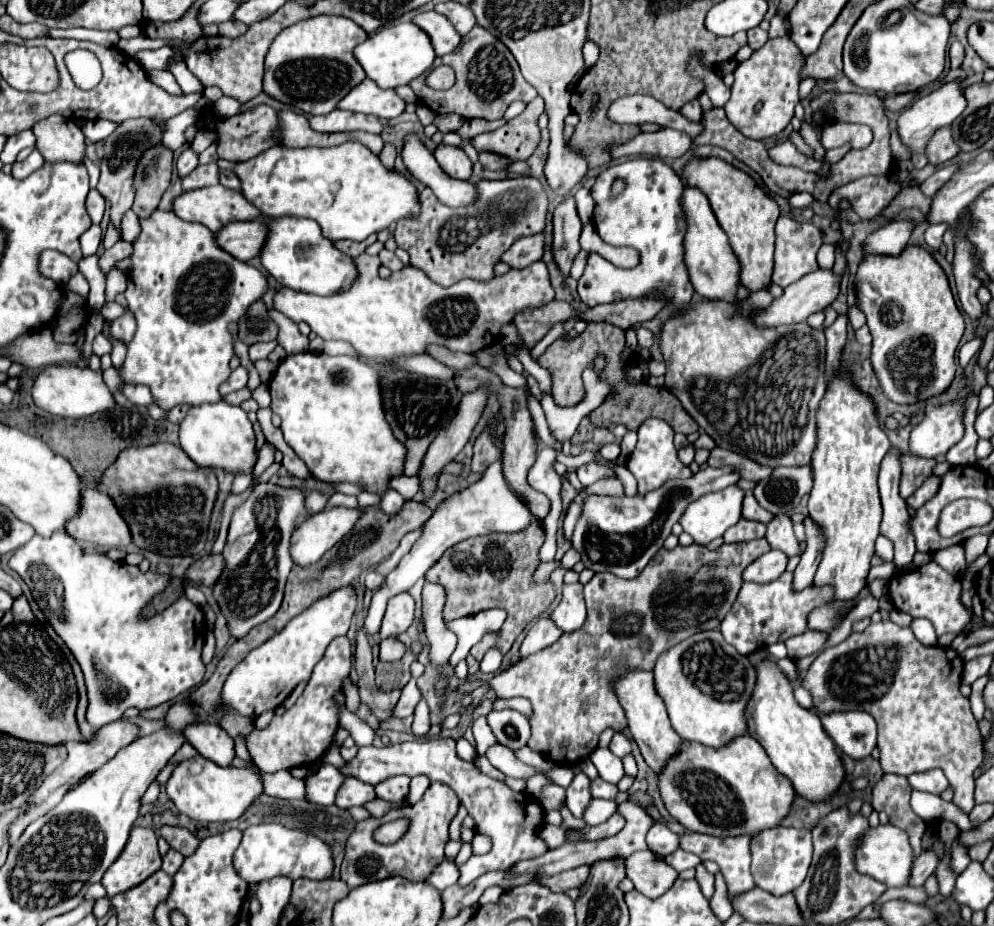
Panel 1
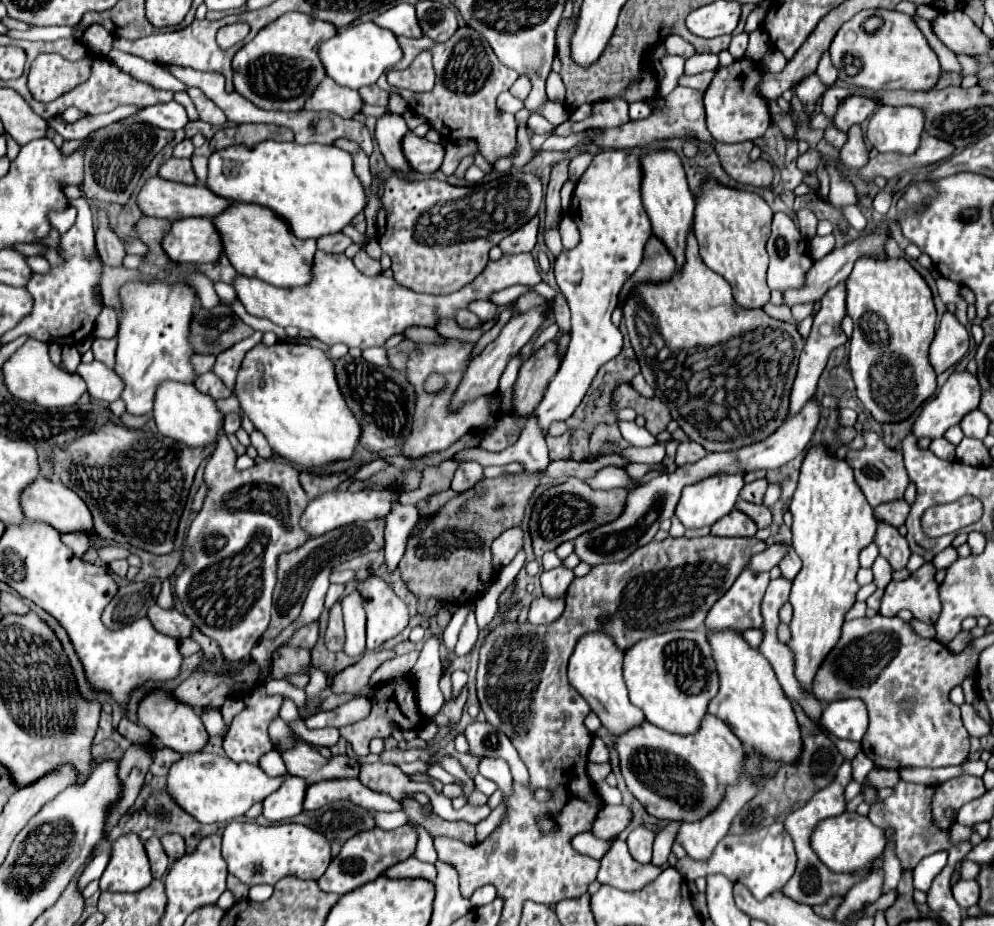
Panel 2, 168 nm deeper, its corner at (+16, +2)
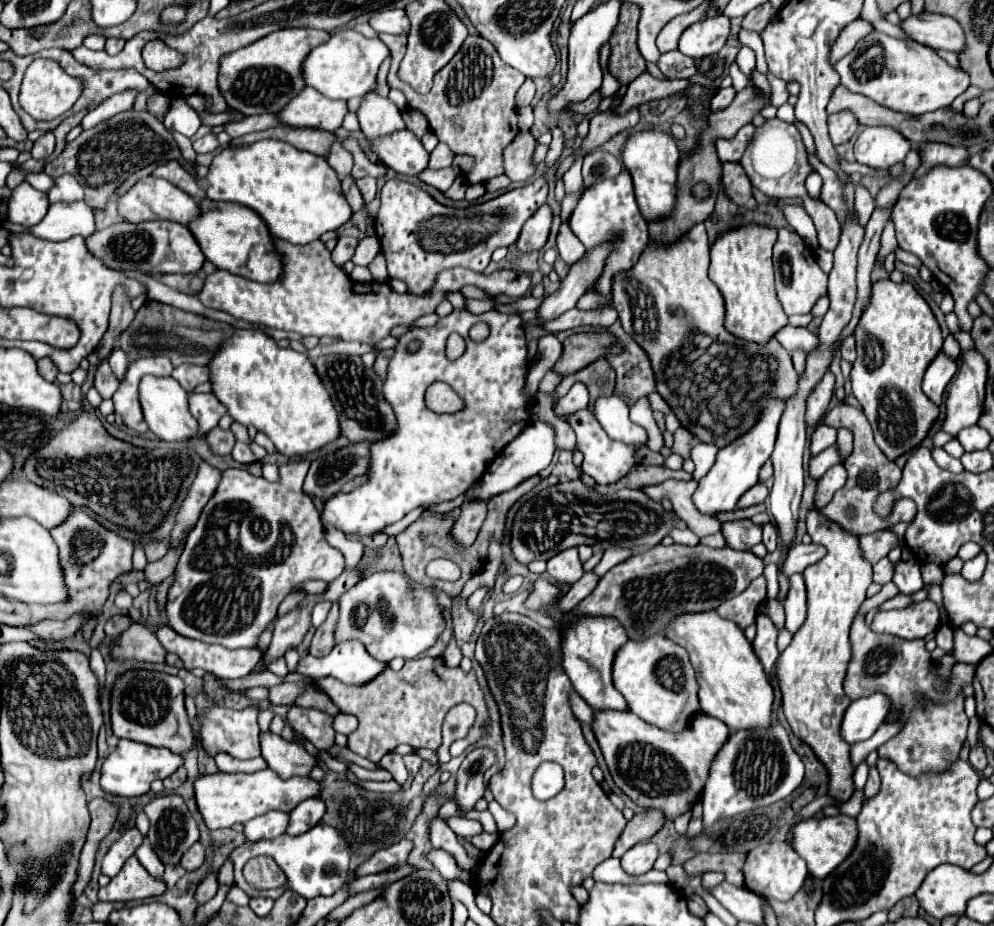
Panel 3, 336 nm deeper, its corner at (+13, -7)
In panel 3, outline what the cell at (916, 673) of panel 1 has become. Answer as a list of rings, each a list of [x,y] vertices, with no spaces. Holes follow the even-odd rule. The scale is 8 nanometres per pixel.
[[[855,617],[851,625],[851,661],[843,689],[851,701],[883,691],[891,699],[891,713],[897,713],[893,723],[901,723],[901,731],[891,737],[885,745],[877,747],[879,757],[889,757],[895,761],[903,773],[919,777],[919,773],[943,773],[951,767],[967,741],[969,719],[963,711],[963,687],[971,685],[975,675],[975,665],[955,663],[951,677],[943,681],[943,691],[937,689],[939,665],[931,659],[931,653],[925,649],[923,639],[907,641],[893,635],[873,633],[863,617]],[[917,695],[923,695],[919,699]]]

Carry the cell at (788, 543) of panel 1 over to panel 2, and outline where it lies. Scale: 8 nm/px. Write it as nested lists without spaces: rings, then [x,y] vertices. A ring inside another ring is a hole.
[[[790,548],[788,550],[788,556],[780,562],[780,570],[782,570],[782,578],[786,578],[786,580],[794,580],[796,578],[796,574],[800,572],[800,568],[802,568],[802,562],[800,562],[800,558],[796,556],[796,552]]]

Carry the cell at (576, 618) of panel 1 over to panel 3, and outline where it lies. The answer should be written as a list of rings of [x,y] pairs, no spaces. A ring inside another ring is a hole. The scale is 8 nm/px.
[[[565,549],[547,561],[547,575],[559,585],[573,585],[583,577],[577,549]]]

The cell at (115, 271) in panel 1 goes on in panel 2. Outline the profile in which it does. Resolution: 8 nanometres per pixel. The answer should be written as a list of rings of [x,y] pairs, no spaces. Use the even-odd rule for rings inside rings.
[[[104,306],[104,310],[100,312],[96,320],[94,336],[96,338],[116,338],[116,334],[118,334],[118,316],[112,312],[112,308]]]

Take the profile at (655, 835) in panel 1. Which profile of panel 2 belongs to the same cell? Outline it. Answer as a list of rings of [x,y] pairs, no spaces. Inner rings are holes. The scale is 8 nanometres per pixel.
[[[636,828],[626,838],[630,856],[640,864],[650,862],[650,858],[652,858],[652,842],[654,842],[654,834],[648,828]]]

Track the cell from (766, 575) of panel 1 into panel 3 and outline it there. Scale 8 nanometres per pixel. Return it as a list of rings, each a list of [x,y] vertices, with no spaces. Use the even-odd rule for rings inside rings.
[[[799,543],[799,545],[793,545],[787,555],[785,555],[785,561],[781,563],[779,571],[781,573],[787,573],[787,575],[793,575],[793,573],[803,573],[805,567],[809,567],[811,563],[819,561],[821,557],[825,555],[825,549],[823,545],[815,545],[815,543]]]

